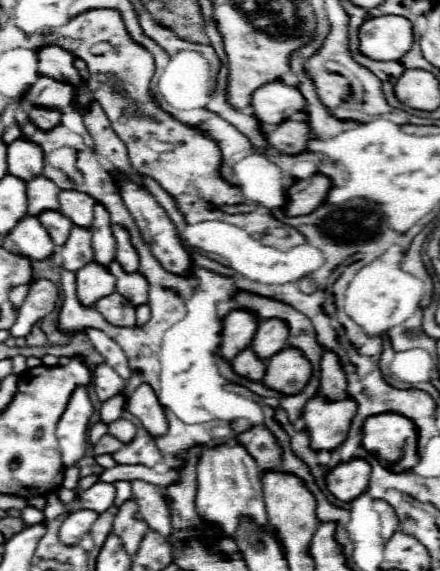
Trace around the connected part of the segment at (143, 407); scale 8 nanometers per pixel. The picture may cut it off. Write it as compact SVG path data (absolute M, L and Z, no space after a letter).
M142 384L134 390L134 394L128 398L128 410L142 422L152 438L160 438L166 434L168 422L164 410L148 384Z

